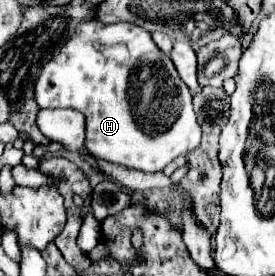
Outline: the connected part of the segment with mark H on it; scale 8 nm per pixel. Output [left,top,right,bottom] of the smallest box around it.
[35,21,201,173]

